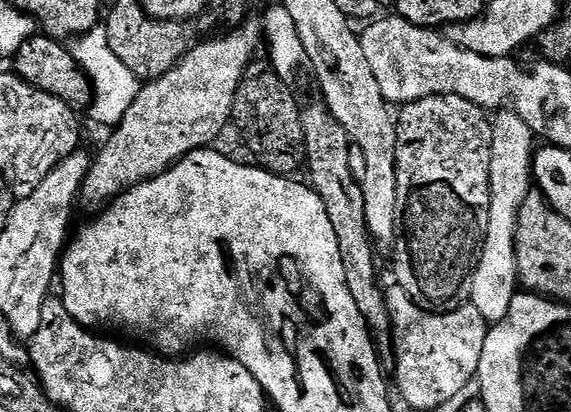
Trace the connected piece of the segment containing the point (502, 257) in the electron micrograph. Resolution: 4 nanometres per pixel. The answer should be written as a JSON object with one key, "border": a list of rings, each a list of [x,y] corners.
{"border":[[[506,139],[501,145],[499,142],[499,150],[493,150],[490,161],[490,203],[488,204],[486,210],[486,228],[482,233],[482,252],[479,254],[478,260],[474,265],[474,272],[470,277],[470,289],[472,285],[472,301],[470,301],[471,308],[476,309],[484,317],[485,322],[495,323],[506,319],[506,315],[510,311],[510,303],[516,300],[516,295],[518,292],[518,278],[517,278],[517,268],[516,268],[516,253],[515,253],[515,233],[517,226],[517,217],[523,209],[523,205],[531,198],[532,193],[530,189],[534,187],[534,149],[531,149],[530,146],[522,143],[520,140],[516,139]]]}

